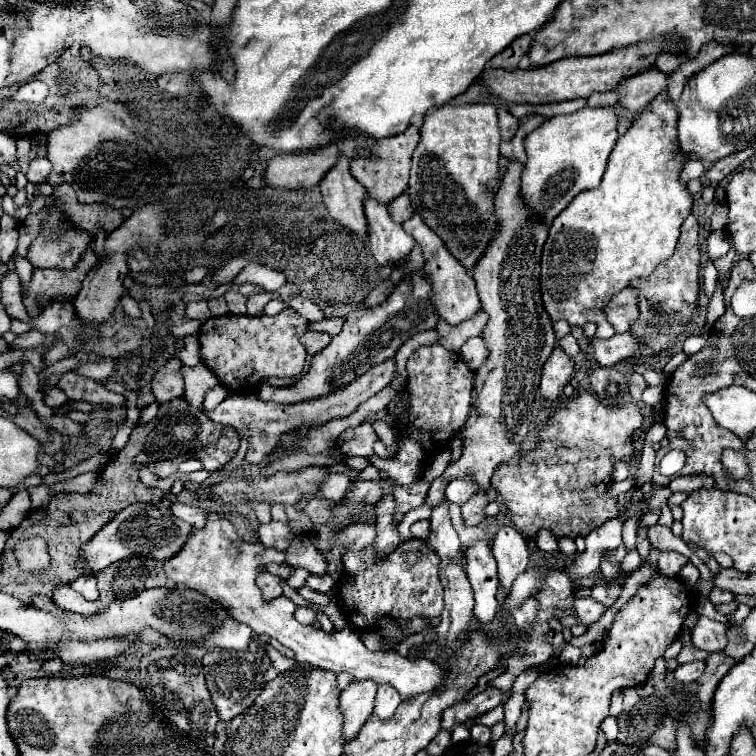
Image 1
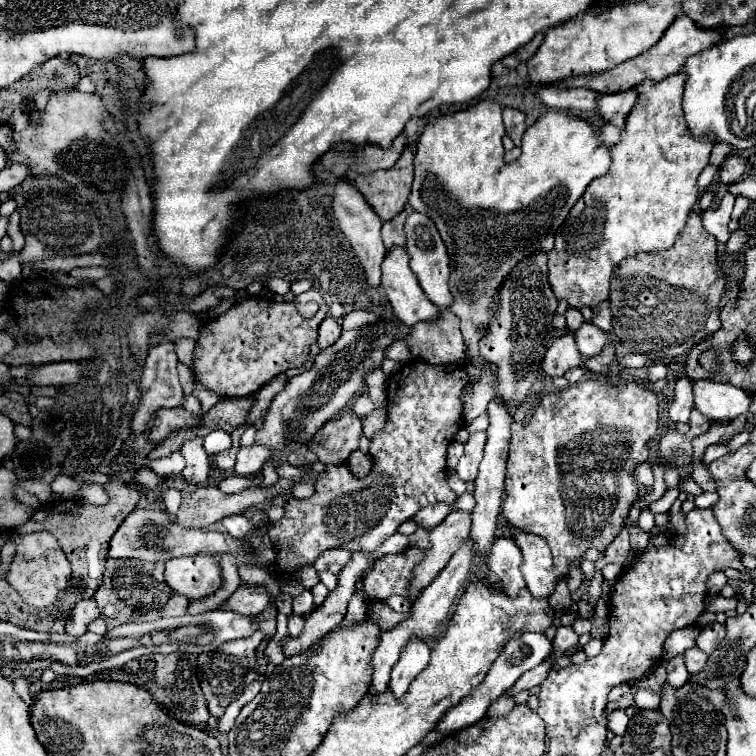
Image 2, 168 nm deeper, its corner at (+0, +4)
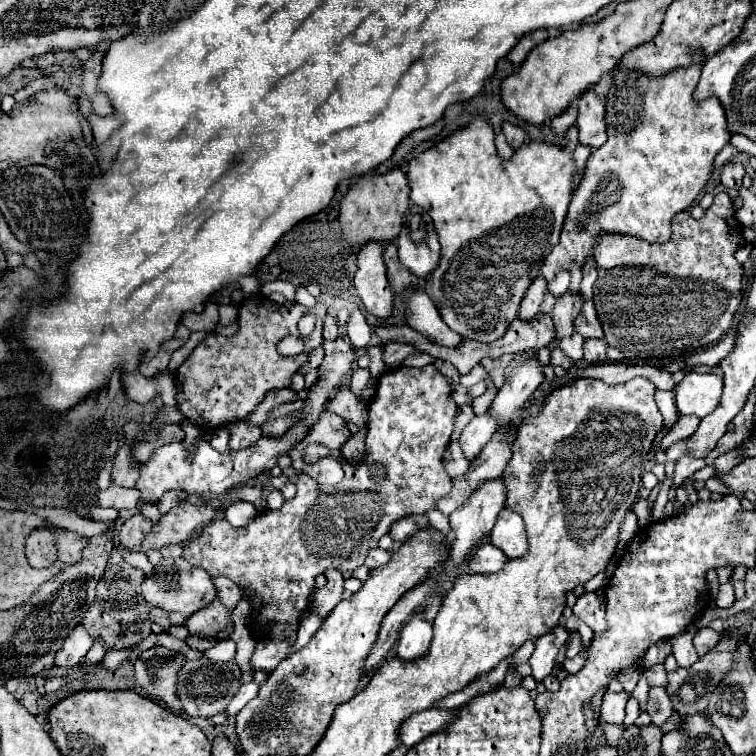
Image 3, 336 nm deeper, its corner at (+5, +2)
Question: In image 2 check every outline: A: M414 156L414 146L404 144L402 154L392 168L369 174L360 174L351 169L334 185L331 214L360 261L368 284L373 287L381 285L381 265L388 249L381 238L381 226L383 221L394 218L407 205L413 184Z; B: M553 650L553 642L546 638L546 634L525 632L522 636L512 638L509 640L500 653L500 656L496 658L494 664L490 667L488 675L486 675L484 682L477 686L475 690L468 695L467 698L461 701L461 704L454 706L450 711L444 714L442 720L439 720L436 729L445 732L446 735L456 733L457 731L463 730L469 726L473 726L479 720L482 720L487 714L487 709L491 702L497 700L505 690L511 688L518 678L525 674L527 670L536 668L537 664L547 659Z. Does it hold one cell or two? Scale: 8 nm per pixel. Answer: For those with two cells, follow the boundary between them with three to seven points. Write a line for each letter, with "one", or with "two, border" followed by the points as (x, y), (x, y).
A: two, border (344, 175), (355, 186), (373, 211), (383, 220)
B: one

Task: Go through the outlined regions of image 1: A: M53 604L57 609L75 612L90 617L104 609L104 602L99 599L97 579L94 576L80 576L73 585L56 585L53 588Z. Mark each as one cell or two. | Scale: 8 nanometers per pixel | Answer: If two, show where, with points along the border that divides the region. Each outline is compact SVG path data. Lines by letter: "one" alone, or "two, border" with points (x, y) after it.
A: two, border (72, 586), (85, 599), (99, 600)

